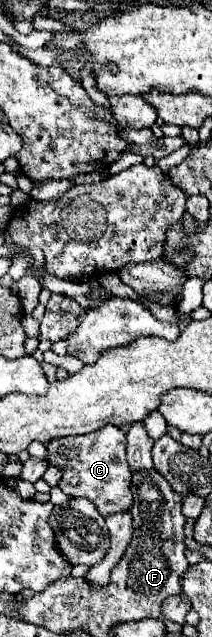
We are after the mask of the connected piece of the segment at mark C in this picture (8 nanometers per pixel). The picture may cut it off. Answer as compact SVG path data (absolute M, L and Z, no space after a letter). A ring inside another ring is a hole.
M108 425L88 435L52 439L52 443L48 443L46 449L48 449L48 463L60 467L64 473L58 487L70 497L90 499L102 517L126 511L132 505L130 493L132 473L126 461L126 435L122 429Z

